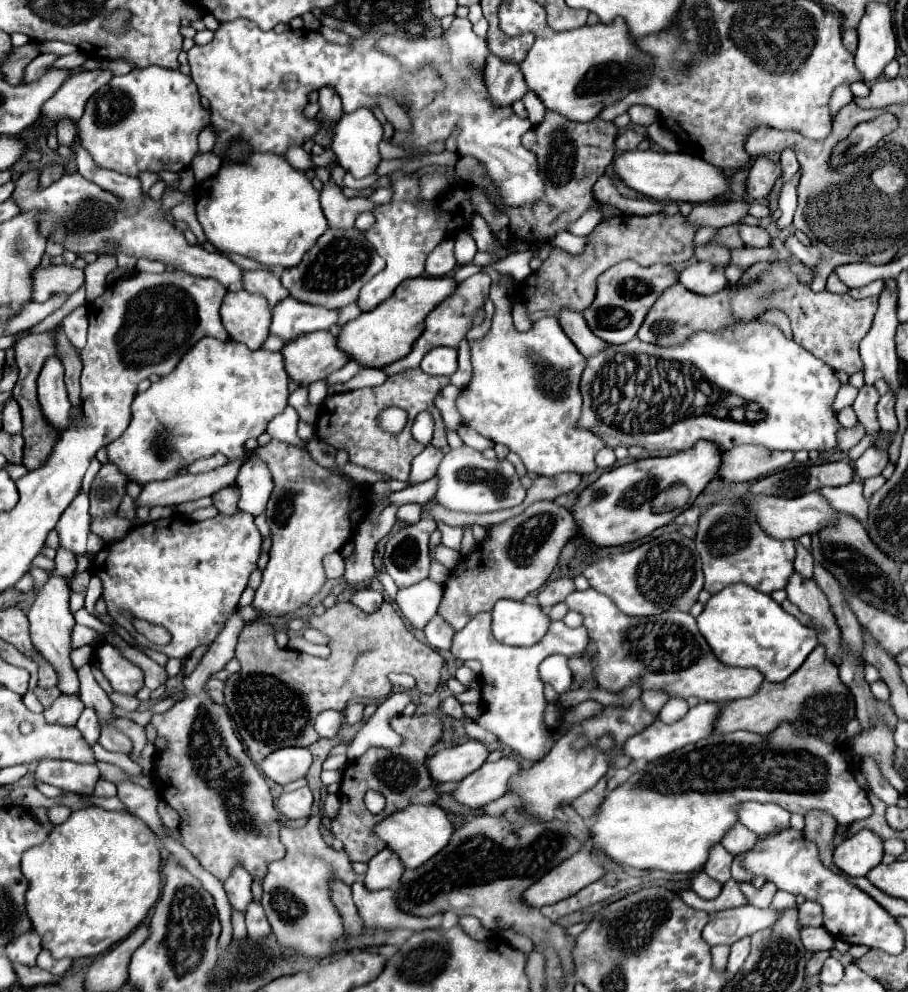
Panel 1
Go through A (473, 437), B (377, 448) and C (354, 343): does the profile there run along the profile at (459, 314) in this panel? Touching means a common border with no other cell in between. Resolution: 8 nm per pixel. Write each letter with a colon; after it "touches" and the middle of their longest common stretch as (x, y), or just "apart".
A: apart
B: touches (404, 371)
C: touches (424, 328)

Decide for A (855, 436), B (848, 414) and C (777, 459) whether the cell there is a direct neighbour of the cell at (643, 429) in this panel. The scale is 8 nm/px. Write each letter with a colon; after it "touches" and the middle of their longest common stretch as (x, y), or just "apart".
A: touches (837, 437)
B: touches (838, 420)
C: touches (758, 444)

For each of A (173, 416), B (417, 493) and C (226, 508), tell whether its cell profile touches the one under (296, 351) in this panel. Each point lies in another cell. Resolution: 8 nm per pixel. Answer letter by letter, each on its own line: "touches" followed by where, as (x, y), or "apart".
A: touches (284, 364)
B: apart
C: apart

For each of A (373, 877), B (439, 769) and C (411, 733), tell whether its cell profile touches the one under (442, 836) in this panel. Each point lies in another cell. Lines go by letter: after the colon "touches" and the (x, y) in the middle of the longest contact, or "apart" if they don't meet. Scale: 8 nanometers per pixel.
A: touches (398, 856)
B: apart
C: touches (392, 814)

